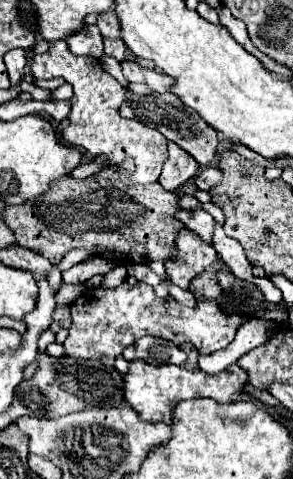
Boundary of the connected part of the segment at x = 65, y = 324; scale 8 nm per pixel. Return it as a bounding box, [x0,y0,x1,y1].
[52,306,72,330]

